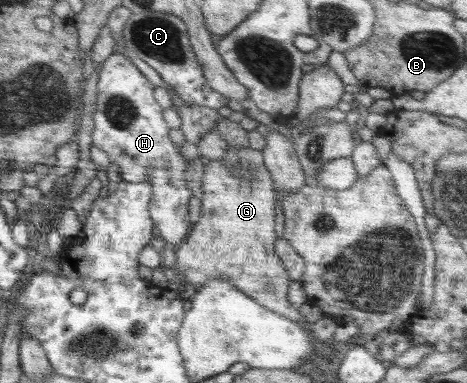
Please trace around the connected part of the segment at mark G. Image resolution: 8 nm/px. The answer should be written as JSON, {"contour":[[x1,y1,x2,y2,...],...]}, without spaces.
{"contour":[[227,146,222,157,210,160,204,165,202,176,202,195,199,197,202,203,202,217,193,224,188,239,182,242,175,252,174,270,180,276,182,282,189,282,196,289,203,286,210,277,230,281,239,290,248,294,258,303,284,314,292,321,308,324,306,318,300,315,296,308,292,307,286,299,288,293,288,273,285,263,276,254,276,244,279,237,275,229,275,204,276,191,273,189,273,178,269,168,265,165,264,154,260,150,249,147]]}

